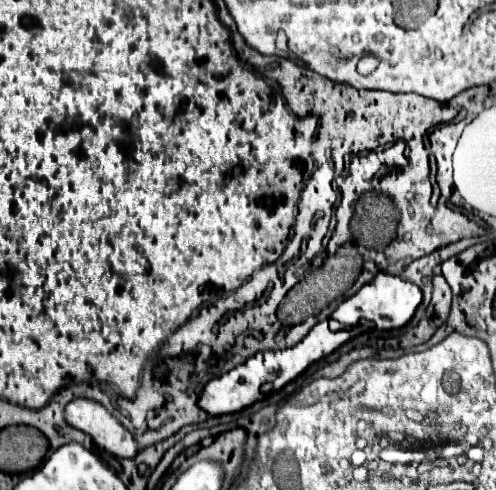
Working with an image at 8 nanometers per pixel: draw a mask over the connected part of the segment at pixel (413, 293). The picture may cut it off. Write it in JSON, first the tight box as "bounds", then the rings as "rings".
{"bounds":[334,272,422,332],"rings":[[[380,272],[372,284],[366,284],[362,286],[354,296],[350,296],[348,300],[344,300],[336,310],[334,310],[334,318],[340,322],[340,324],[346,324],[346,332],[350,330],[356,330],[356,322],[360,318],[364,320],[370,320],[374,322],[380,330],[392,330],[392,328],[400,328],[404,326],[414,310],[418,308],[418,304],[422,302],[422,292],[416,284],[408,282],[408,280],[402,280],[400,276],[392,276],[392,274],[384,274]]]}

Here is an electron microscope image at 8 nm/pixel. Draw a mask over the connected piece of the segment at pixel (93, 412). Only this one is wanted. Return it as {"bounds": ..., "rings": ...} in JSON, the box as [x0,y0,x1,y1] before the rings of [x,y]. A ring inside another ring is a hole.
{"bounds":[64,400,136,458],"rings":[[[72,400],[64,408],[64,420],[76,430],[88,434],[94,444],[118,458],[134,458],[136,442],[132,434],[104,410],[98,402],[88,400]]]}

